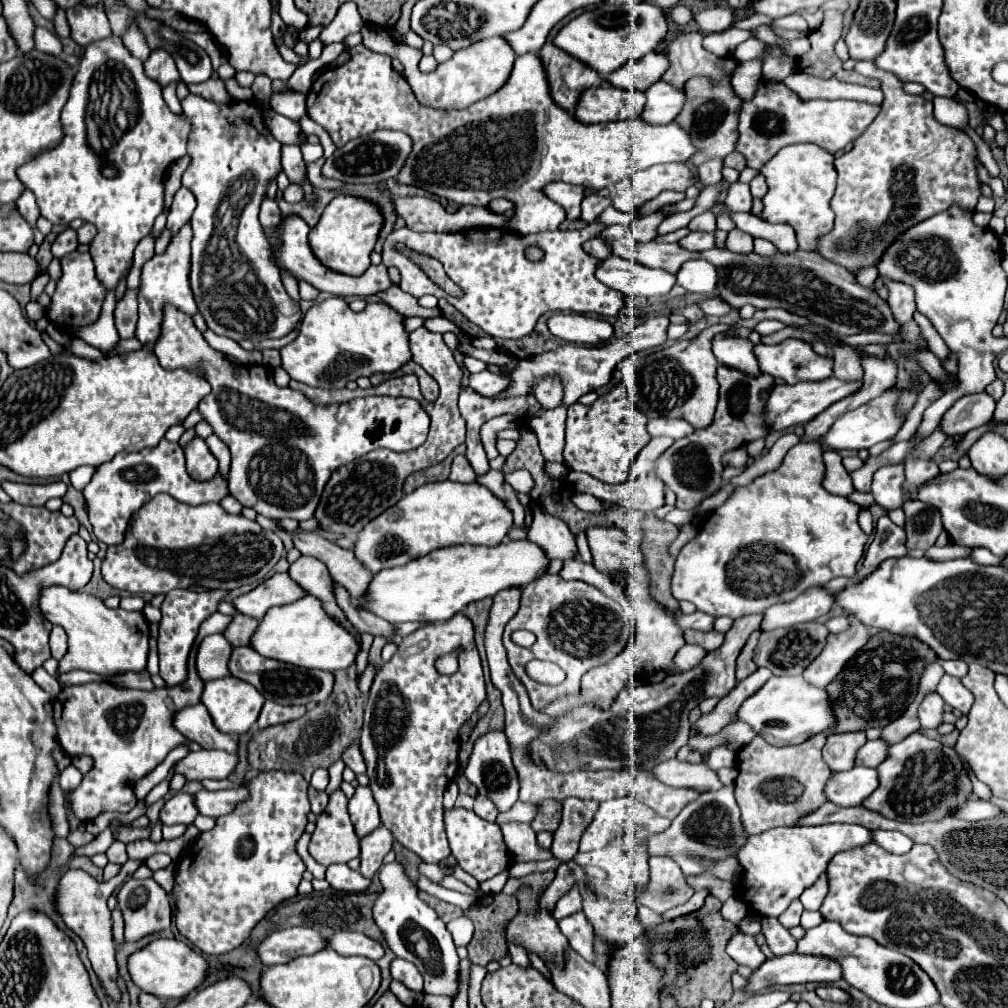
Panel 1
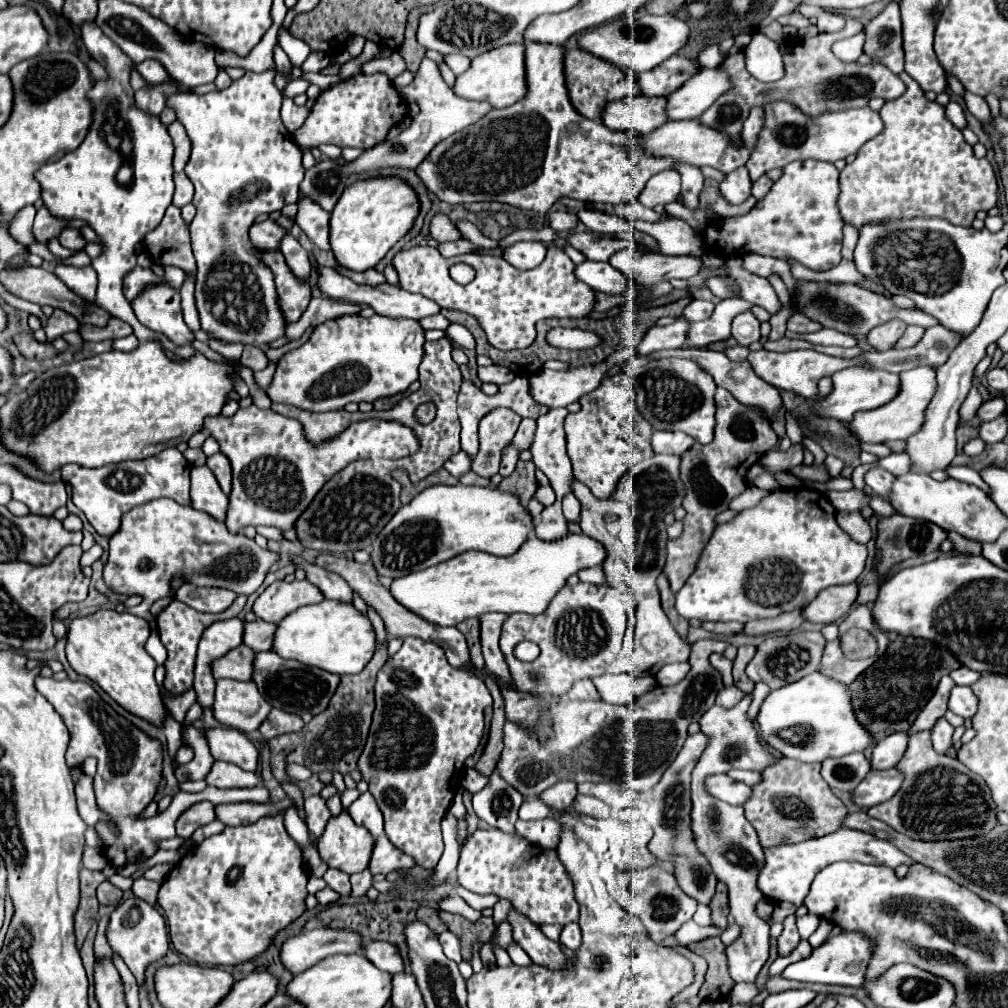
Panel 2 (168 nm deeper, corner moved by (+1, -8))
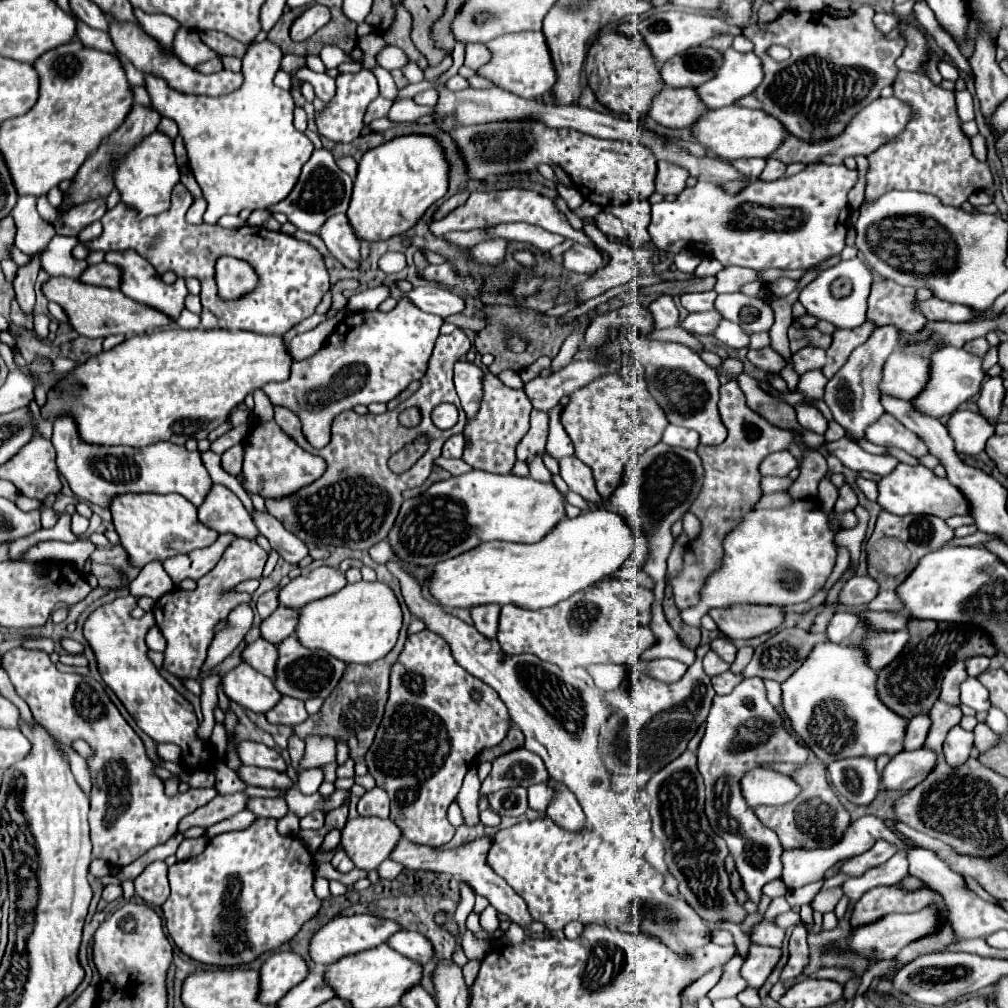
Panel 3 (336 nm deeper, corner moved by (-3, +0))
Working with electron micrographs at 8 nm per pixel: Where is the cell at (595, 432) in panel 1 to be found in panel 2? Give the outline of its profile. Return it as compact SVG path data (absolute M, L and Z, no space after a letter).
M618 373L606 377L600 387L578 399L580 411L568 413L564 421L568 455L572 459L572 471L578 481L590 487L590 491L606 499L612 495L618 479L640 459L654 455L650 437L652 425L636 411L632 397L632 377Z

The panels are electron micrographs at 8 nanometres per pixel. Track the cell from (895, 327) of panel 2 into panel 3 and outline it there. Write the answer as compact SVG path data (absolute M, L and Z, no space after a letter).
M894 325L878 327L860 347L856 347L856 351L852 351L852 355L842 365L842 369L826 383L824 403L830 407L834 421L838 421L854 439L864 437L866 427L872 425L884 413L884 407L880 403L880 393L878 393L880 371L884 361L896 349L900 339L902 335Z

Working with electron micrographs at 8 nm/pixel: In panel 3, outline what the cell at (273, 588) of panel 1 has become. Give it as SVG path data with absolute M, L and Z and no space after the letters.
M318 567L306 575L292 579L288 585L278 589L278 601L284 607L302 609L306 603L320 597L328 597L346 585L346 577L340 569Z

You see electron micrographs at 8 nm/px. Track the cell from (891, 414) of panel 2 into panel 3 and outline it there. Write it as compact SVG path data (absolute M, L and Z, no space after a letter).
M944 347L936 353L932 353L930 359L930 377L928 383L924 385L924 391L920 391L920 395L916 395L916 399L912 399L916 411L924 413L924 415L932 415L934 419L940 417L948 417L952 415L964 401L968 401L972 395L976 395L980 391L980 383L984 379L984 371L982 371L982 359L964 351L964 349L956 349L956 347Z

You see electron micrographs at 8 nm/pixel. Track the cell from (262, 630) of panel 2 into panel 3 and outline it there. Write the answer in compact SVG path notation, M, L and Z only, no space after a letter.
M278 607L268 619L262 621L260 635L262 639L278 645L282 639L294 633L296 625L298 625L298 611L288 607Z

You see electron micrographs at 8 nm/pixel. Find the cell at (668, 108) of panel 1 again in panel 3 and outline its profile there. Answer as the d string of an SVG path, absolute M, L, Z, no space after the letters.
M726 49L724 63L716 73L716 79L702 83L696 89L700 101L708 109L720 109L732 105L736 99L752 93L764 79L760 59L754 53L738 53L736 49Z

